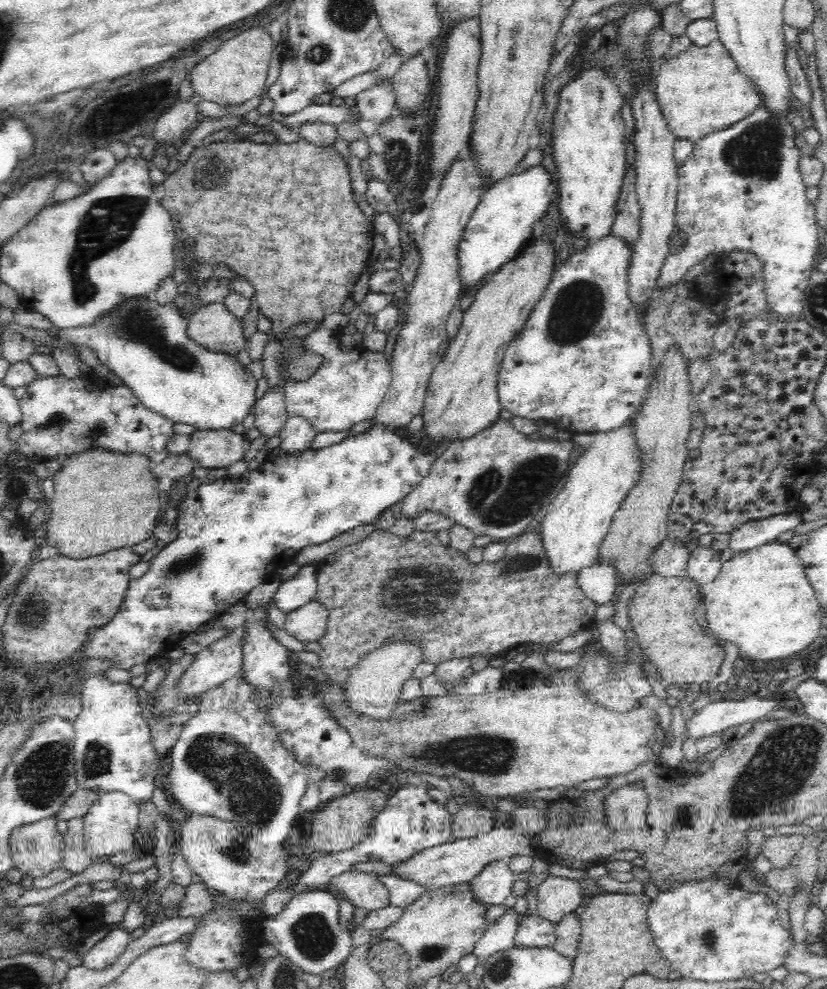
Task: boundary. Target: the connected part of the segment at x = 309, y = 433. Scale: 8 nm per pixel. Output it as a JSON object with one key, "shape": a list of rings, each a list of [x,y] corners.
{"shape":[[[288,417],[278,434],[278,438],[280,438],[278,450],[282,452],[279,457],[296,456],[302,454],[302,451],[312,449],[312,442],[314,442],[314,436],[316,435],[316,431],[302,417]]]}

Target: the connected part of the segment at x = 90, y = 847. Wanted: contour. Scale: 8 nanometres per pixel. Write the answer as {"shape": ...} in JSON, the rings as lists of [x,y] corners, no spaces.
{"shape":[[[106,790],[99,794],[82,818],[82,841],[84,841],[82,849],[95,861],[105,861],[109,856],[131,849],[132,836],[139,824],[139,807],[137,801],[126,793]]]}

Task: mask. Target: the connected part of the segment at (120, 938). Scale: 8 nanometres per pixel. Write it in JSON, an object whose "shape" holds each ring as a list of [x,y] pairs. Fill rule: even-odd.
{"shape":[[[120,922],[119,927],[110,931],[83,954],[83,965],[94,970],[102,970],[104,966],[116,961],[130,941],[128,934],[122,929],[122,922]]]}

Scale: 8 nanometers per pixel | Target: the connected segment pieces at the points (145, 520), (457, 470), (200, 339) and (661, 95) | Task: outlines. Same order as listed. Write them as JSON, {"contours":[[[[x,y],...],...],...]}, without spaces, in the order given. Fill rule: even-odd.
{"contours":[[[[102,446],[63,456],[60,470],[53,477],[55,491],[50,506],[51,517],[47,522],[48,544],[57,547],[59,554],[83,559],[145,541],[155,528],[162,506],[158,487],[160,478],[154,475],[152,465],[146,454],[108,450]]],[[[498,419],[490,428],[467,441],[456,441],[431,463],[428,476],[400,502],[401,516],[389,531],[401,541],[409,541],[416,531],[413,519],[422,511],[439,513],[444,518],[468,528],[476,538],[490,536],[492,543],[506,542],[510,536],[518,536],[528,528],[524,520],[528,510],[538,510],[546,496],[562,480],[570,468],[570,452],[573,443],[569,441],[536,439],[522,434],[511,420]]],[[[223,302],[199,306],[188,320],[188,335],[208,350],[238,356],[250,340],[244,336],[242,318],[232,314]]],[[[719,38],[709,42],[708,46],[697,46],[692,43],[686,50],[672,55],[658,70],[655,84],[656,88],[652,89],[655,100],[660,105],[662,116],[671,134],[677,139],[688,139],[694,143],[704,138],[704,135],[726,130],[766,102],[763,87],[739,66],[735,58],[732,58],[731,51]]]]}

